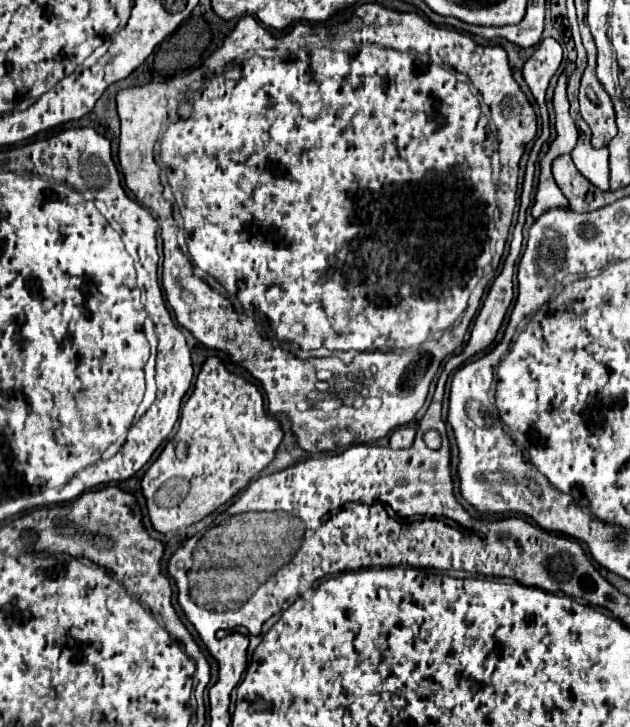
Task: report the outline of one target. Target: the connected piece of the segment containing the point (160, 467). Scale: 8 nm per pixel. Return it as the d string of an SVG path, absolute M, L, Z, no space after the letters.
M219 357L201 365L191 397L181 411L177 441L185 443L185 457L163 453L141 479L155 531L185 529L229 503L277 455L283 443L281 423L265 413L263 395L245 377L231 373Z

